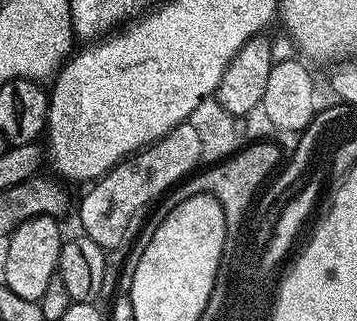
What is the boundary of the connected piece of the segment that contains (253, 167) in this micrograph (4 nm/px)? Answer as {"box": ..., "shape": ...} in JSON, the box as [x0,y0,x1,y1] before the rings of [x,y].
{"box":[124,140,279,269],"shape":[[[273,140],[270,141],[262,141],[259,145],[247,144],[233,156],[229,156],[217,164],[211,164],[209,167],[203,168],[197,175],[183,180],[181,184],[171,189],[147,213],[146,222],[140,226],[137,237],[134,238],[132,244],[129,246],[128,252],[125,254],[124,263],[130,269],[134,269],[134,261],[138,261],[138,253],[142,253],[142,245],[146,245],[146,241],[150,241],[150,233],[154,233],[154,225],[158,225],[158,221],[162,221],[162,217],[166,217],[166,210],[170,209],[170,205],[174,205],[174,201],[184,203],[184,199],[188,199],[197,193],[211,194],[219,201],[224,211],[224,219],[226,220],[227,226],[234,227],[234,225],[240,224],[245,219],[246,213],[248,217],[252,206],[255,204],[256,196],[251,192],[254,189],[254,184],[257,183],[259,177],[262,177],[264,172],[273,170],[279,164],[279,146]]]}

